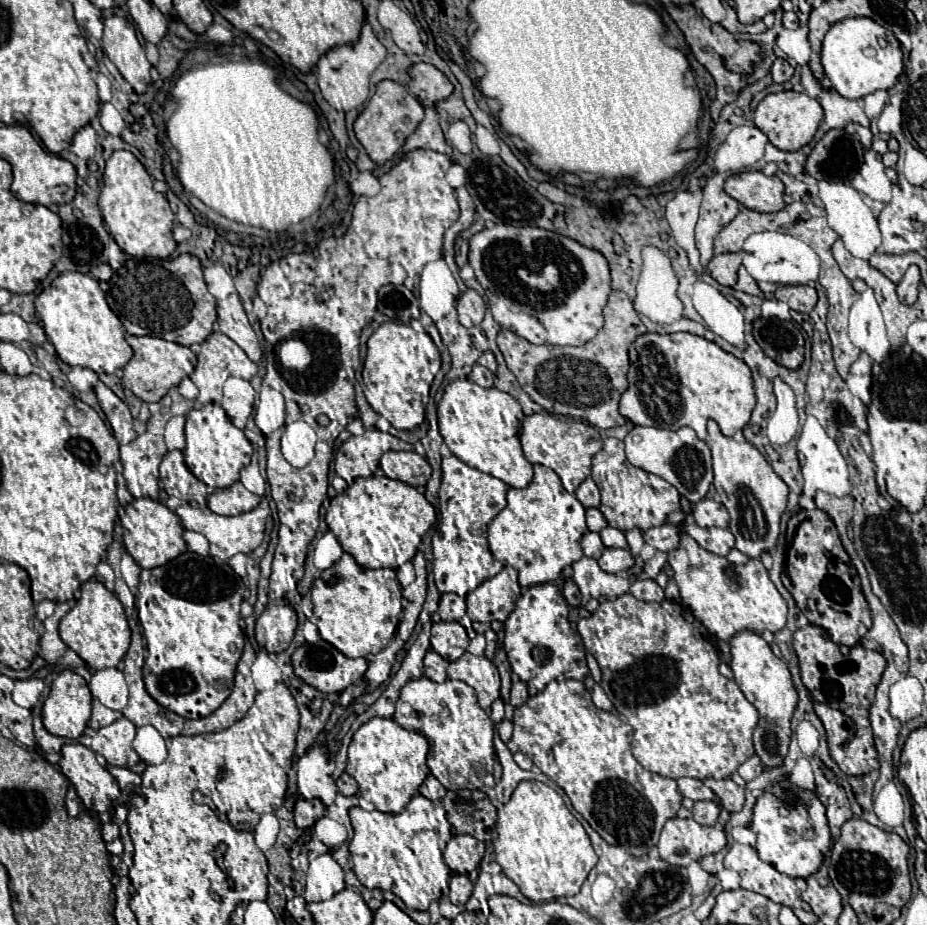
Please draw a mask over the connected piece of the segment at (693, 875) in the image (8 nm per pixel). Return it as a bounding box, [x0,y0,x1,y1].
[687,863,711,895]

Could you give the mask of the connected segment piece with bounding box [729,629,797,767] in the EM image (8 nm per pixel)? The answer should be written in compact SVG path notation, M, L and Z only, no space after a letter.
M749 629L733 635L733 639L729 639L729 647L729 667L733 671L733 679L739 683L747 701L755 705L755 709L759 711L759 723L753 731L755 753L761 757L761 763L765 767L777 767L783 763L783 757L787 755L787 747L791 741L791 715L797 707L797 691L793 687L791 673L787 665L773 655L767 641Z

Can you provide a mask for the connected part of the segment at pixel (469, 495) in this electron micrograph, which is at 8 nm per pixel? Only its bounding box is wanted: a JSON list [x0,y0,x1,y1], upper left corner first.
[433,455,509,597]

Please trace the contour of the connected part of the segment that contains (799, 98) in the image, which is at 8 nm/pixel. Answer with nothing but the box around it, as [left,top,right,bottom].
[753,91,823,151]

